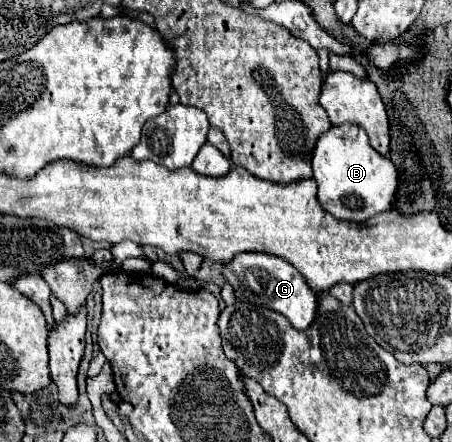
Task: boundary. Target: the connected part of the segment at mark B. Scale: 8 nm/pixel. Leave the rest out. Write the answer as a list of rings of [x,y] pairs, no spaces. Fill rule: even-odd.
[[[357,124],[331,126],[329,132],[321,134],[313,150],[311,168],[317,182],[319,204],[339,220],[365,222],[367,218],[393,208],[399,186],[397,168],[387,156],[381,156],[369,146],[365,130]]]

